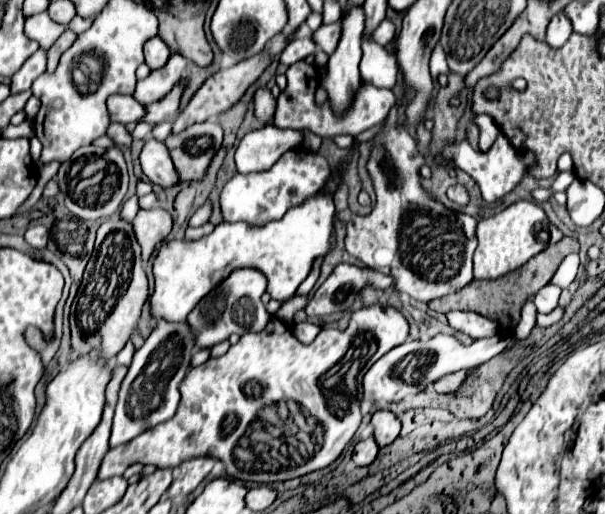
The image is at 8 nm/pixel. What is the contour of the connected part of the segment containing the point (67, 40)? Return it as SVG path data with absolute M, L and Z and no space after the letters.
M65 29L63 35L53 43L53 47L47 51L49 55L49 61L47 61L47 71L55 71L57 63L59 63L59 57L73 45L73 41L77 39L77 33L71 31L71 29Z

